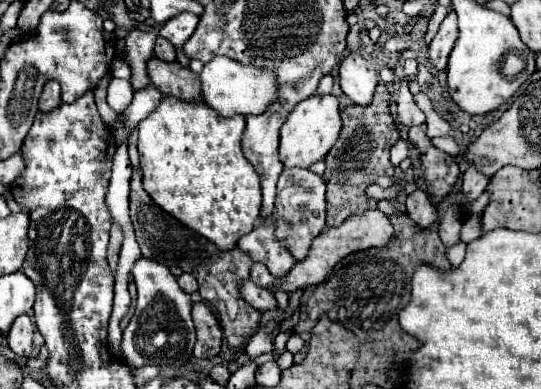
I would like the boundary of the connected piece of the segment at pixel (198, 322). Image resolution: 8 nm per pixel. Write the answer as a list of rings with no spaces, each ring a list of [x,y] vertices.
[[[198,301],[192,305],[192,321],[197,337],[192,356],[196,359],[212,359],[220,353],[222,345],[222,329],[218,327],[218,319],[208,305]]]

